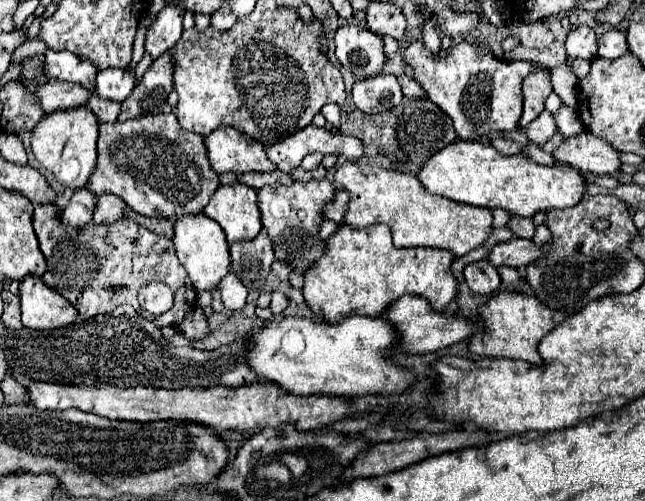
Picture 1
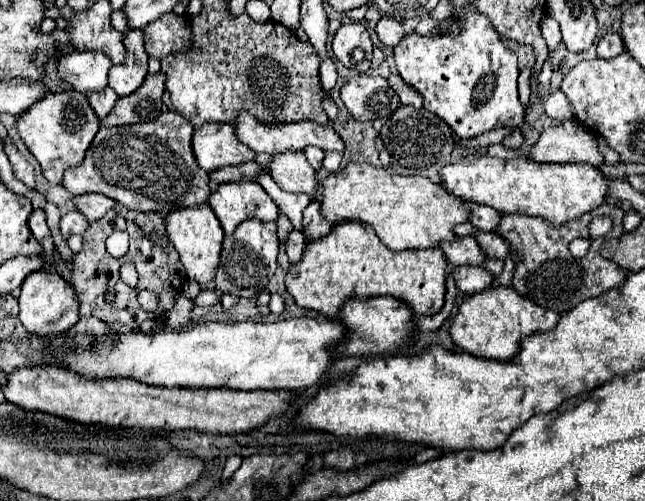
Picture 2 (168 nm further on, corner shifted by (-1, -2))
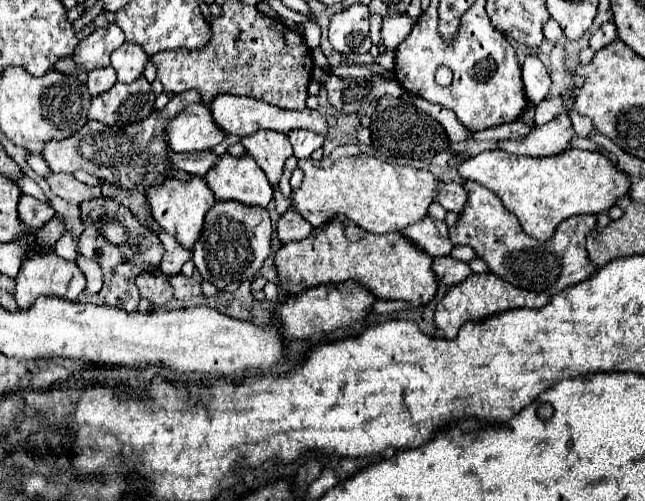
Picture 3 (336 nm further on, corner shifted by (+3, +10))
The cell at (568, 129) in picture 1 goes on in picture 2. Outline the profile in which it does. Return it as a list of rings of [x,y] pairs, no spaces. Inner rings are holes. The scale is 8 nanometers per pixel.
[[[560,90],[542,96],[542,106],[544,106],[544,112],[546,112],[550,118],[556,118],[556,120],[560,120],[560,122],[572,120],[570,102],[568,102],[566,94],[562,94]]]

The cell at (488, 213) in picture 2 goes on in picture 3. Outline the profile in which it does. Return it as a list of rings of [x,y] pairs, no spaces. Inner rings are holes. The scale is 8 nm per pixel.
[[[446,182],[446,184],[442,184],[442,194],[438,196],[438,202],[448,212],[462,212],[466,208],[466,200],[468,200],[468,194],[466,194],[462,182]]]

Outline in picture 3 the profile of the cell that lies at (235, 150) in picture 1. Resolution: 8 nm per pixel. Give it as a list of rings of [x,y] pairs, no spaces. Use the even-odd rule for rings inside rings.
[[[190,104],[180,116],[166,126],[166,138],[174,152],[198,152],[212,150],[228,134],[212,120],[206,104]]]

